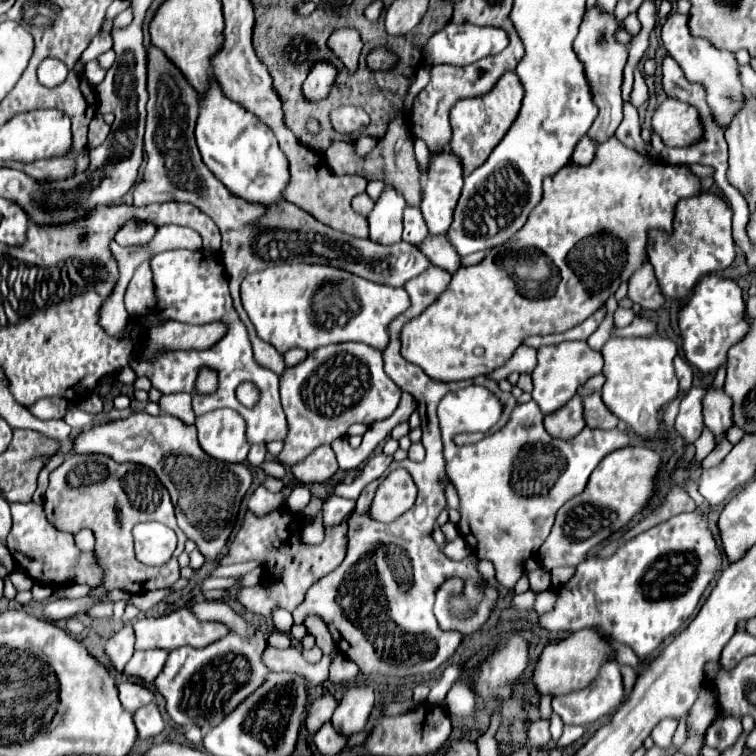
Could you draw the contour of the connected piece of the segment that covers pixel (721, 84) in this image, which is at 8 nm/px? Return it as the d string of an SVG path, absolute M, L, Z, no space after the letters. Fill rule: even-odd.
M670 13L668 21L664 23L662 43L672 59L680 65L686 79L690 83L700 83L706 89L706 99L708 99L708 105L712 107L712 117L716 119L720 129L726 131L728 123L732 121L732 115L736 115L736 111L740 111L740 107L744 105L744 91L742 91L744 87L740 81L738 61L734 53L720 51L706 39L692 37L688 31L688 17L678 13Z

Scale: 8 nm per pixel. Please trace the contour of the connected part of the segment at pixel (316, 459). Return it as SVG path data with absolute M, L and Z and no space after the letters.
M330 445L318 447L301 462L291 467L295 479L303 484L322 484L339 469L336 456Z

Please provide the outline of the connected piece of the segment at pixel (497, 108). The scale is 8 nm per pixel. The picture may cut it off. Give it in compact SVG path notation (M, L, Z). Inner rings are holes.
M504 73L498 81L496 87L492 87L492 91L488 91L488 95L482 97L472 97L472 99L460 99L460 103L456 103L450 111L450 123L452 123L452 153L460 157L462 167L464 167L464 175L472 173L476 167L480 167L484 163L484 159L488 159L488 155L492 153L492 149L502 141L502 137L506 135L508 127L512 125L512 121L516 119L518 111L520 111L520 101L522 101L522 83L518 79L516 73Z

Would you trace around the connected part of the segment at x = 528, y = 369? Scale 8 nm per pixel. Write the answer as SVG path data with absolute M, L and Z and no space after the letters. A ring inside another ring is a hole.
M520 345L520 347L516 349L516 353L512 355L512 359L489 374L488 377L499 382L507 378L513 372L531 374L534 367L536 367L536 351L530 349L530 347Z

